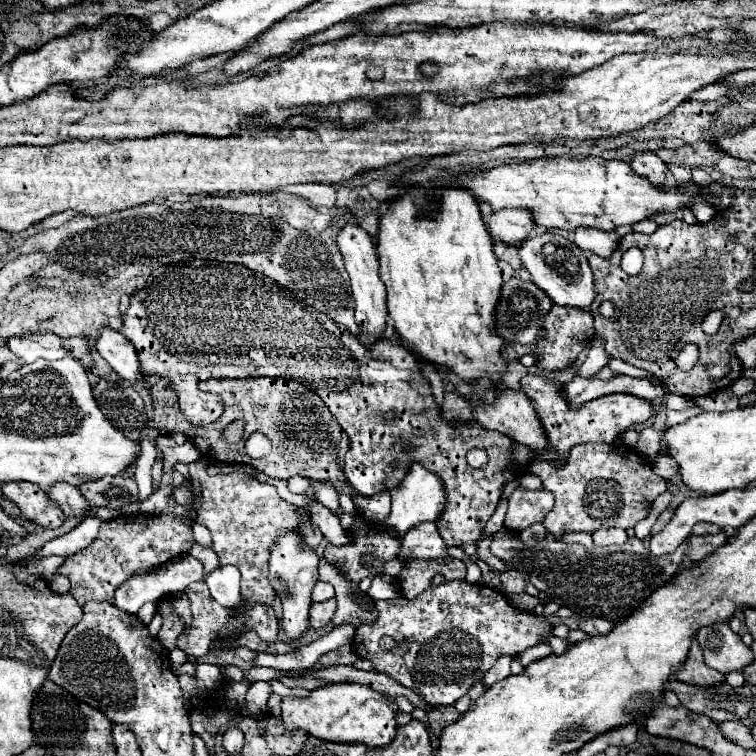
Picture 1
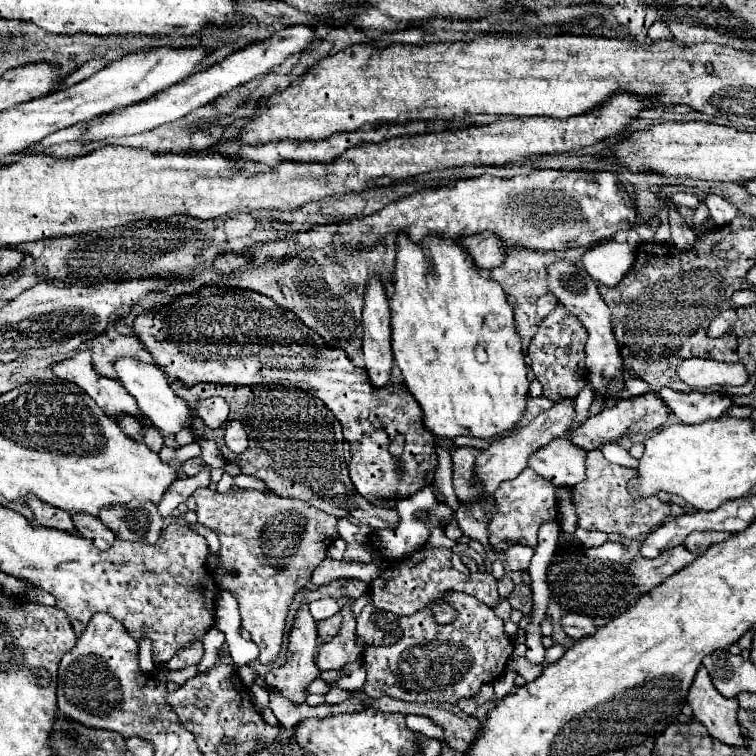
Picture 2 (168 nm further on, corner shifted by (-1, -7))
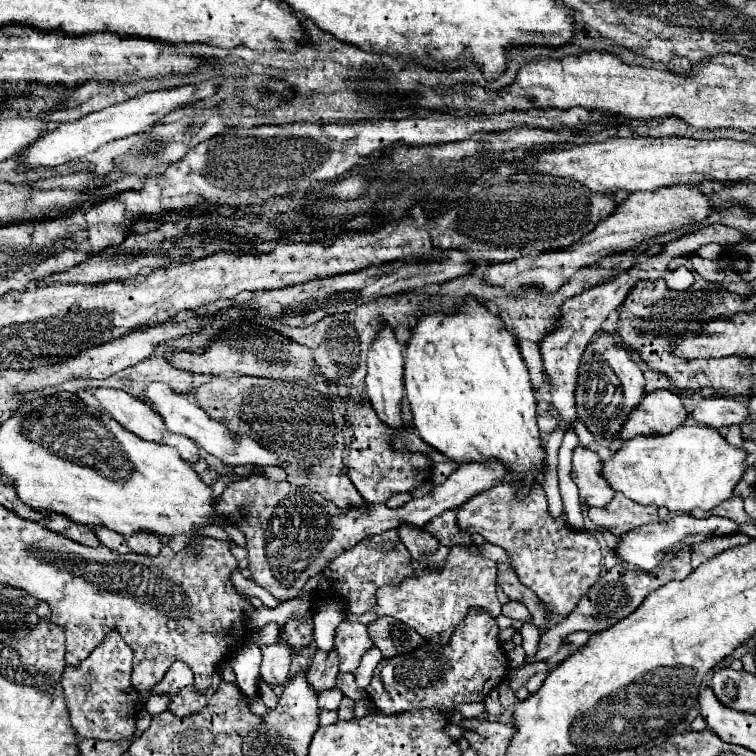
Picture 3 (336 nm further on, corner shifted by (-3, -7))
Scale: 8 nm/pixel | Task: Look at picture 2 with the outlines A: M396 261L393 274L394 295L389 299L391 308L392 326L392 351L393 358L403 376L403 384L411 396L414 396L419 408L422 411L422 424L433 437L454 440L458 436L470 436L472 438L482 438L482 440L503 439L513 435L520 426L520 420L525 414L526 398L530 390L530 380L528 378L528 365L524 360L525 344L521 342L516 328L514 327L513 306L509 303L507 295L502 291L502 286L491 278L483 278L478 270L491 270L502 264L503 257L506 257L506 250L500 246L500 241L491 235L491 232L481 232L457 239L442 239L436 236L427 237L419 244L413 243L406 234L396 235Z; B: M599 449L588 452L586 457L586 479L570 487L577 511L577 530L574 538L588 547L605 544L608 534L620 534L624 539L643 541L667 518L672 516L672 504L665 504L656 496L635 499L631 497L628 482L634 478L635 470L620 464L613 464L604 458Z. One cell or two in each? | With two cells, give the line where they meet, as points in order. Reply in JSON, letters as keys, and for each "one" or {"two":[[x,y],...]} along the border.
{"A":{"two":[[460,240],[461,247],[478,269]]},"B":{"two":[[578,527],[593,530],[608,533]]}}

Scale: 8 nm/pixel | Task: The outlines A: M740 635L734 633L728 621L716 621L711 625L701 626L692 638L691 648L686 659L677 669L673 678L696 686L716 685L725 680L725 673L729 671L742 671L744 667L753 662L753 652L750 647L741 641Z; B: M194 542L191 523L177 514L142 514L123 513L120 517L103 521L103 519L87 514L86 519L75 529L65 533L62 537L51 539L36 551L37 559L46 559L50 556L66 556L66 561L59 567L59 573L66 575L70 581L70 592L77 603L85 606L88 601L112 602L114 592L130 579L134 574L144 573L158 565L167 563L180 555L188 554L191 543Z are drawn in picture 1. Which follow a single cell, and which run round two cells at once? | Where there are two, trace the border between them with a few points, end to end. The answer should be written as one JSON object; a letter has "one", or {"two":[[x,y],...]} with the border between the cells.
{"A":{"two":[[696,638],[704,662],[724,674]]},"B":{"two":[[103,521],[91,542],[77,552],[66,556]]}}

